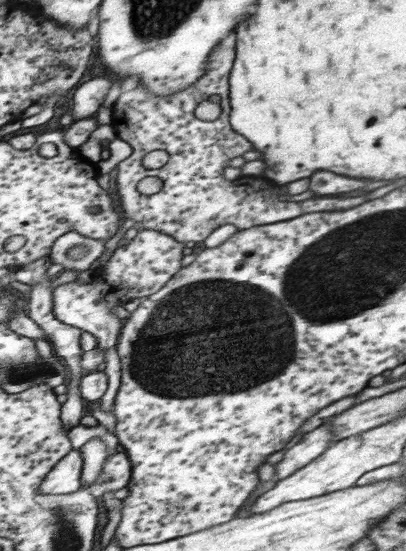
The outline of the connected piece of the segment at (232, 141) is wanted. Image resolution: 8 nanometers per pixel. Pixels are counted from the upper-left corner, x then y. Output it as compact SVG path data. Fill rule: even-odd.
M219 48L219 52L215 52L215 60L211 60L211 72L207 72L207 76L195 80L195 83L189 84L187 89L182 89L179 93L170 94L170 96L155 97L140 83L129 92L122 90L112 107L111 125L116 130L118 138L126 141L133 150L133 154L117 166L117 193L124 211L123 219L127 219L139 230L157 230L181 243L191 241L195 244L195 242L207 240L211 232L215 232L216 228L225 224L231 224L237 230L245 230L245 228L279 223L281 220L291 220L307 212L347 210L361 204L361 200L365 198L309 198L303 202L277 202L273 200L273 186L267 184L261 176L241 175L234 180L227 180L227 176L223 176L223 172L231 168L231 160L242 157L243 153L251 150L251 142L247 142L245 137L235 133L228 122L231 109L228 104L227 78L229 78L231 62L233 62L233 50ZM206 99L219 103L221 107L220 116L213 122L202 122L194 118L192 114L195 105ZM153 150L165 150L168 155L167 163L159 170L147 170L143 166L143 158ZM147 176L157 176L161 180L162 187L159 192L151 195L139 193L137 184Z

